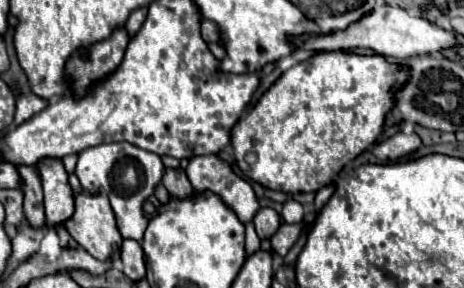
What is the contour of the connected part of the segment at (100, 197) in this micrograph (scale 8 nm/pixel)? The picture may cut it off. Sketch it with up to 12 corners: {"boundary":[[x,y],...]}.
{"boundary":[[104,190],[74,194],[64,224],[98,260],[120,250],[114,212]]}

